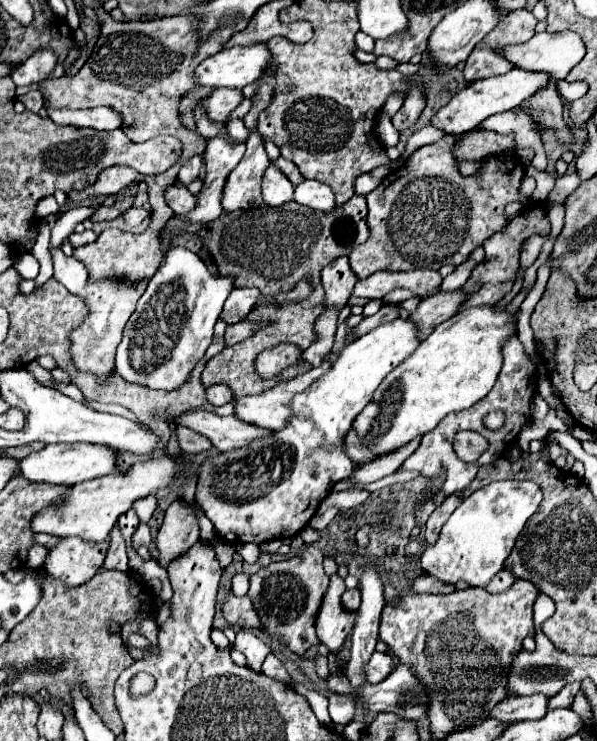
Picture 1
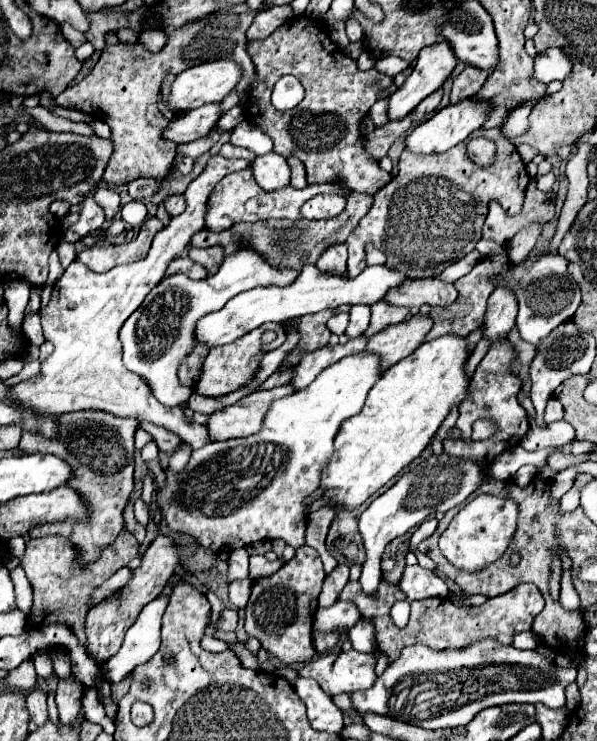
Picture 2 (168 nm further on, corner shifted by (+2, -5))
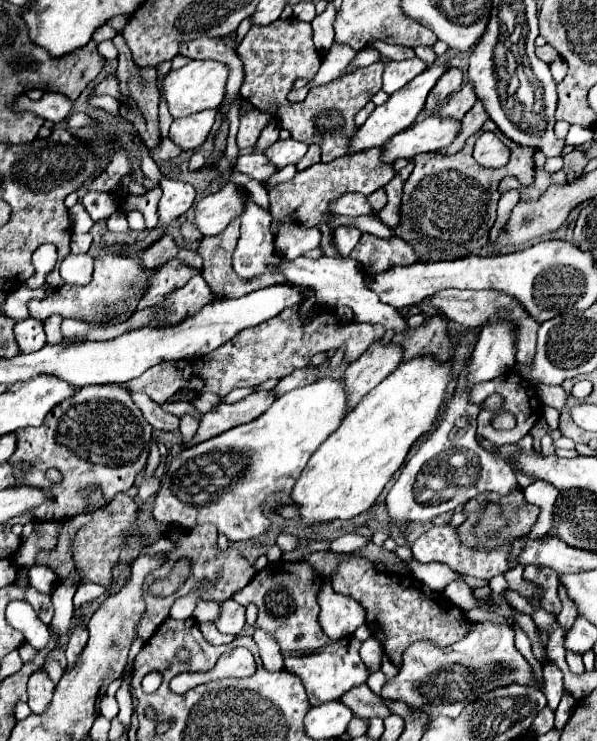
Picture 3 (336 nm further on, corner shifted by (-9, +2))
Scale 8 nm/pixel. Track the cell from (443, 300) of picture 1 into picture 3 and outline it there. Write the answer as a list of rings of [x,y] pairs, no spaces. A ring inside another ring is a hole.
[[[373,341],[369,349],[349,365],[345,371],[345,385],[349,389],[349,409],[353,409],[373,387],[377,387],[403,361],[403,347],[399,343]]]

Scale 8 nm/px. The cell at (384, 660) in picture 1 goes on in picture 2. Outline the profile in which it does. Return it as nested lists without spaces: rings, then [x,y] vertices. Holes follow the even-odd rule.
[[[330,650],[306,662],[296,672],[300,678],[316,680],[328,696],[336,696],[342,692],[350,694],[356,690],[368,690],[376,682],[374,666],[376,660],[372,654]]]

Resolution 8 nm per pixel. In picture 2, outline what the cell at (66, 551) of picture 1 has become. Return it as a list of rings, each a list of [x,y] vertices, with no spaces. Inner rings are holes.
[[[100,410],[60,414],[56,416],[56,422],[60,422],[60,438],[44,438],[42,434],[24,430],[18,448],[22,454],[56,454],[60,460],[68,462],[68,466],[72,466],[72,482],[68,482],[68,488],[80,490],[80,494],[88,498],[88,518],[84,518],[84,522],[64,522],[68,528],[50,528],[50,524],[36,526],[36,530],[30,530],[30,538],[62,534],[76,544],[84,562],[92,562],[124,526],[122,510],[134,490],[134,432],[140,422],[116,418],[114,414]]]

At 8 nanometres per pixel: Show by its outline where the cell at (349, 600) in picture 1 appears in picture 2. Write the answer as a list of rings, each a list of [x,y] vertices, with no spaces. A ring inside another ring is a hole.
[[[338,600],[328,608],[318,608],[314,618],[314,628],[322,634],[330,634],[336,630],[340,634],[346,634],[358,620],[360,620],[358,608],[352,606],[350,602]]]

